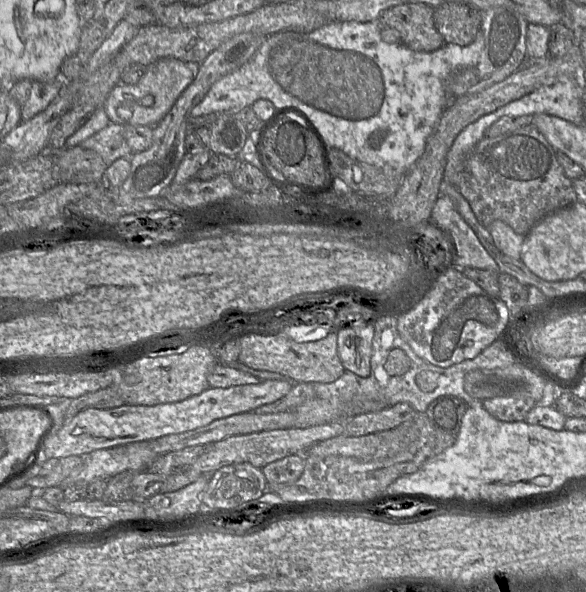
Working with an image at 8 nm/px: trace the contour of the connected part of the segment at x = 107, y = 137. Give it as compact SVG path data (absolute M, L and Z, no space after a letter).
M109 123L104 129L84 140L79 146L96 151L107 165L133 154L123 135L123 125Z

